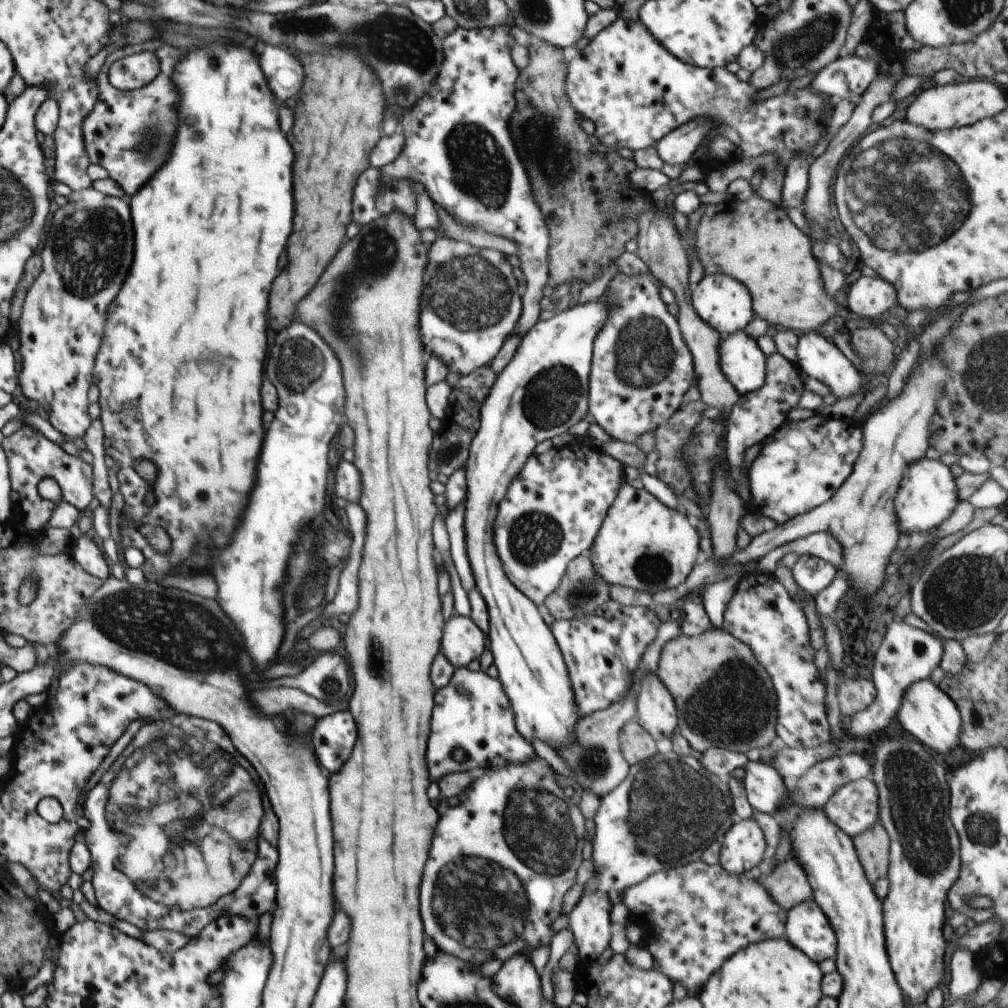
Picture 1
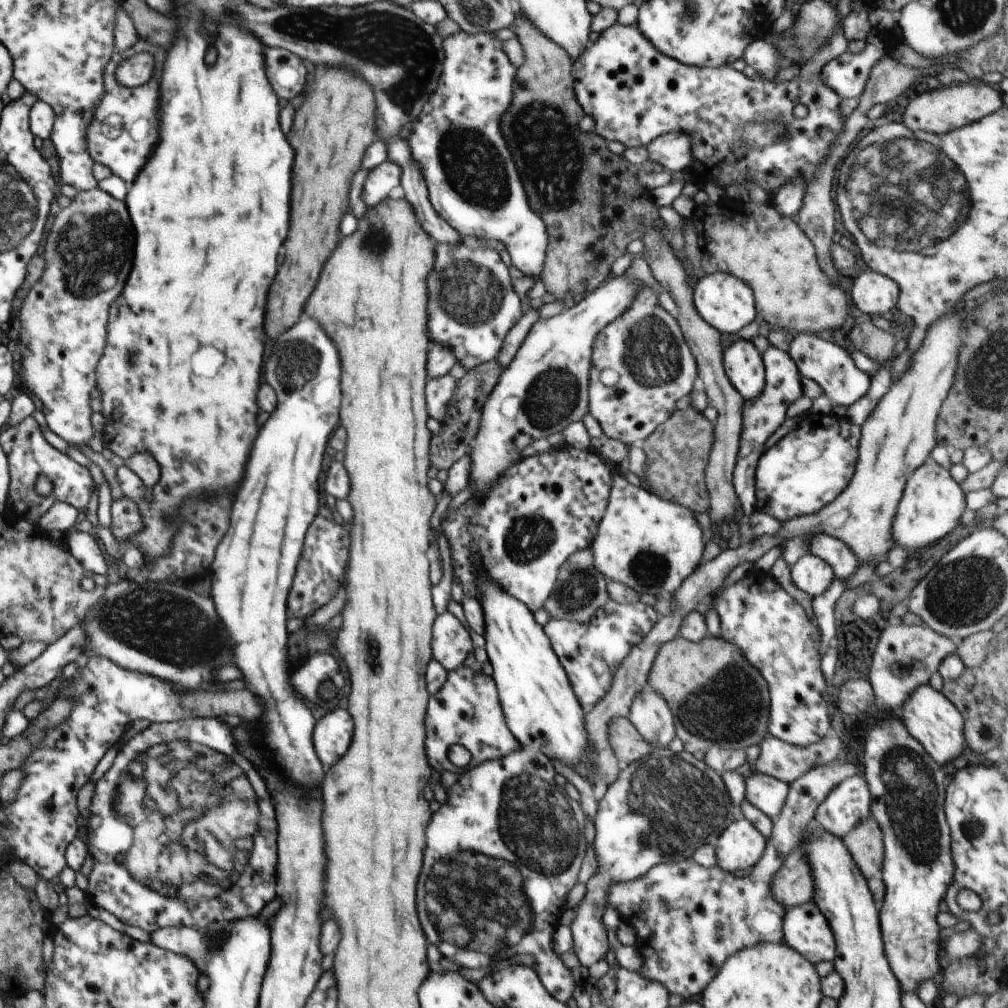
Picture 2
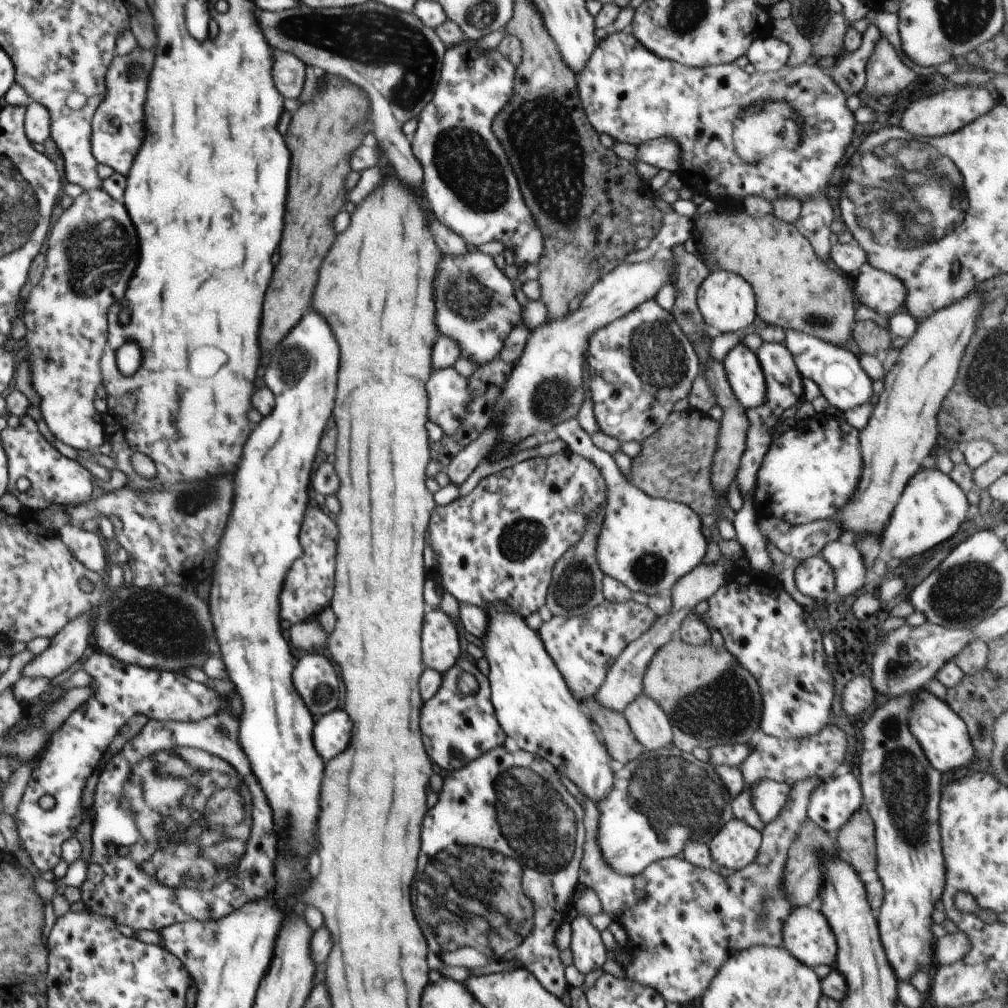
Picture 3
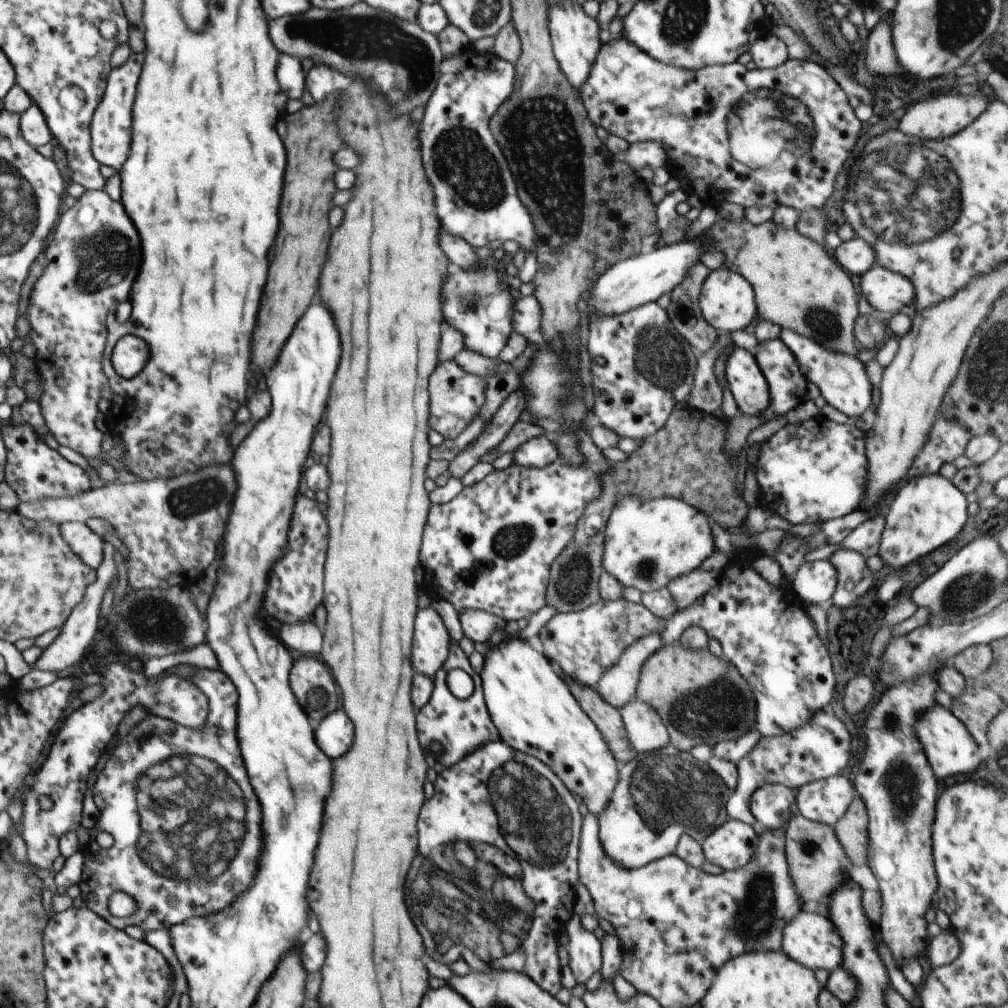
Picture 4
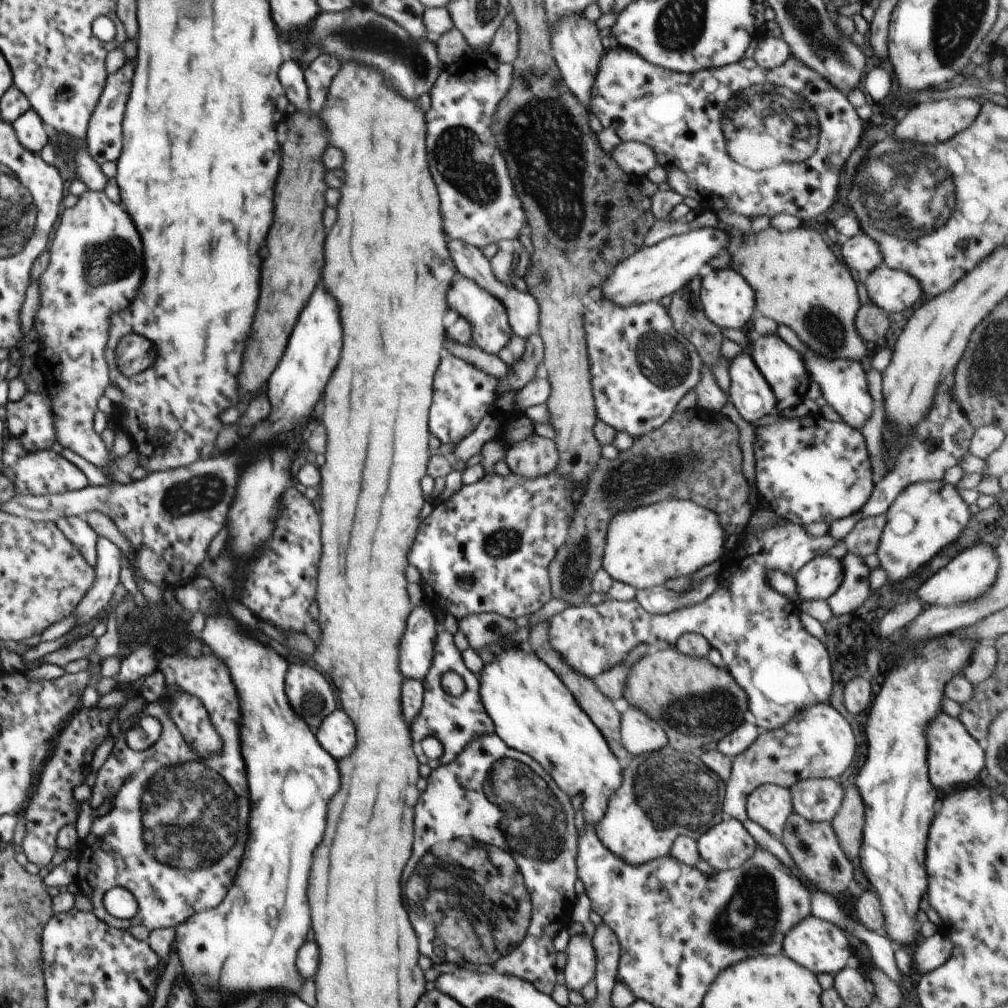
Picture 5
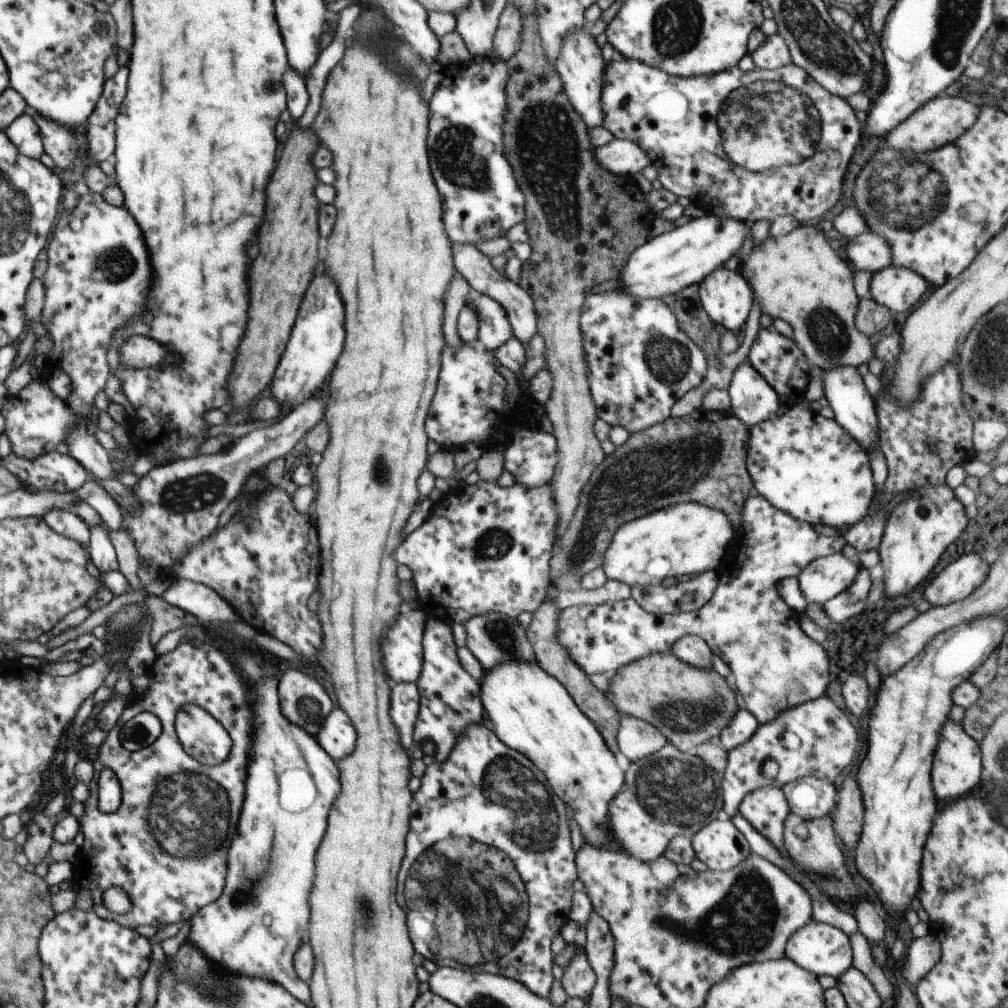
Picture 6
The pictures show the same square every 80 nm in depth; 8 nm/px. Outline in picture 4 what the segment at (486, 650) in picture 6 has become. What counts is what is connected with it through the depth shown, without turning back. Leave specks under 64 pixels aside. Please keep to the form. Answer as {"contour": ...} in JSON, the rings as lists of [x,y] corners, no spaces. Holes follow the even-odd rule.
{"contour":[[[464,609],[459,612],[464,634],[474,642],[489,644],[500,630],[506,628],[507,622],[499,616],[480,609]]]}

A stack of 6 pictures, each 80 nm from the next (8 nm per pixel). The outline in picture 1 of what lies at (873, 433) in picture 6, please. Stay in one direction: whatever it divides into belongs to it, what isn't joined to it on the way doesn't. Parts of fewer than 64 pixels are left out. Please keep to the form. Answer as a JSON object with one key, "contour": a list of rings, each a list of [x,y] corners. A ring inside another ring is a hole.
{"contour":[[[815,331],[799,334],[796,366],[800,371],[806,372],[808,377],[815,378],[827,384],[830,387],[831,393],[836,396],[837,400],[863,392],[860,370],[852,365],[852,362],[833,342],[828,342],[824,336],[815,333]]]}

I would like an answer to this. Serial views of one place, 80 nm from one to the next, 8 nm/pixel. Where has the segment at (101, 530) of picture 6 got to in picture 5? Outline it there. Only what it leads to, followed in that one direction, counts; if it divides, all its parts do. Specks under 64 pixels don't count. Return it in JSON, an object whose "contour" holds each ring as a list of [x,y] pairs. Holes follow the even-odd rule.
{"contour":[[[110,539],[97,540],[97,563],[94,567],[93,585],[73,610],[76,626],[84,626],[108,606],[114,596],[114,588],[120,582],[120,549]]]}

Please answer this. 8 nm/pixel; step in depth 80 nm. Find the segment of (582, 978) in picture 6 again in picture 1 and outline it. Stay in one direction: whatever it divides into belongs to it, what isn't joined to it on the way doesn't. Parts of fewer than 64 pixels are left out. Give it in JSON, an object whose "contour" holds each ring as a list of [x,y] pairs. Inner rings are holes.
{"contour":[[[658,755],[651,760],[631,765],[629,775],[612,792],[604,795],[594,815],[595,834],[592,841],[594,875],[586,884],[582,898],[567,916],[569,929],[579,950],[580,959],[596,960],[611,941],[611,910],[623,900],[622,892],[640,884],[651,874],[669,871],[697,861],[701,854],[714,842],[722,842],[728,829],[737,817],[729,784],[708,772],[694,758],[694,766],[680,761],[678,756],[664,758]]]}

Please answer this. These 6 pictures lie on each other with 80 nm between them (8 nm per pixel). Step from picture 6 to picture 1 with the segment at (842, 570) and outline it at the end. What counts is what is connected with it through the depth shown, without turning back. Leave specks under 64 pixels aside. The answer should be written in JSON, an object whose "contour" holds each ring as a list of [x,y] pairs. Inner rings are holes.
{"contour":[[[800,555],[791,568],[794,580],[800,590],[812,596],[830,586],[834,577],[840,574],[829,562],[815,555]]]}

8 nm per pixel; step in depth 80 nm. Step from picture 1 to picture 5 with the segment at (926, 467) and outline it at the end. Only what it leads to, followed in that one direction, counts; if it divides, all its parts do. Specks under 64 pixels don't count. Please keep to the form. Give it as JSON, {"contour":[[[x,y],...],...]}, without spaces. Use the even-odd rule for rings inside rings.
{"contour":[[[935,480],[917,482],[907,486],[896,497],[885,515],[887,516],[887,521],[876,553],[880,560],[881,568],[887,572],[888,580],[894,583],[914,574],[920,566],[936,556],[944,546],[954,542],[960,536],[961,530],[966,528],[971,513],[967,502],[964,502],[956,486],[944,480]]]}

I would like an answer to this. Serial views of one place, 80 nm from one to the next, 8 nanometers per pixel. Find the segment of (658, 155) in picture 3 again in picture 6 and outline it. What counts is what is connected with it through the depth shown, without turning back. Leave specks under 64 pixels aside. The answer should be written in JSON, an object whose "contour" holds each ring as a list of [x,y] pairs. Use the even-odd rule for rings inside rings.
{"contour":[[[614,139],[607,145],[594,148],[597,161],[611,173],[634,175],[651,164],[650,157],[634,141]]]}

